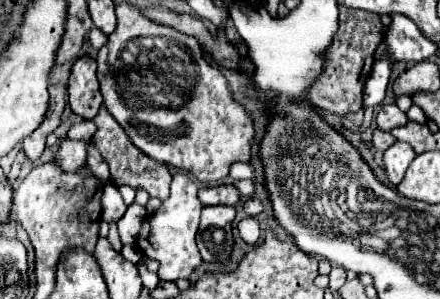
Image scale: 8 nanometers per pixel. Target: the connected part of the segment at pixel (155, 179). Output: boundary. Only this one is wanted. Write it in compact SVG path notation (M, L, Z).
M101 105L99 115L93 119L93 123L97 125L97 133L93 137L93 143L97 145L99 153L103 155L103 159L109 165L111 171L111 183L113 185L129 185L133 189L145 189L151 197L159 197L165 199L169 197L169 183L171 183L171 173L167 169L167 165L157 163L153 159L149 159L145 153L141 153L124 132L124 129L113 119L112 115Z

